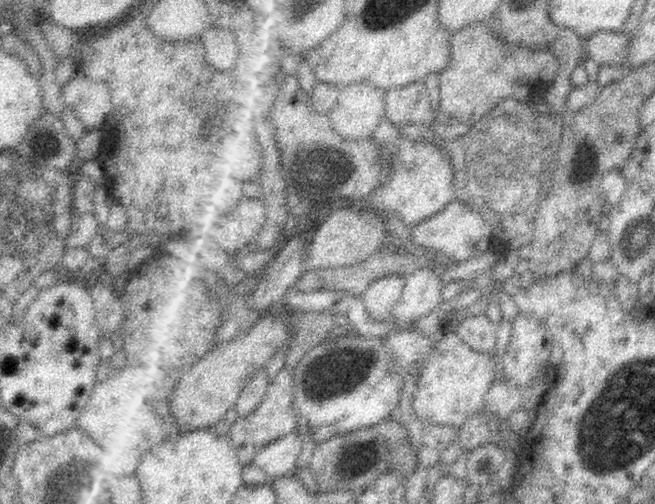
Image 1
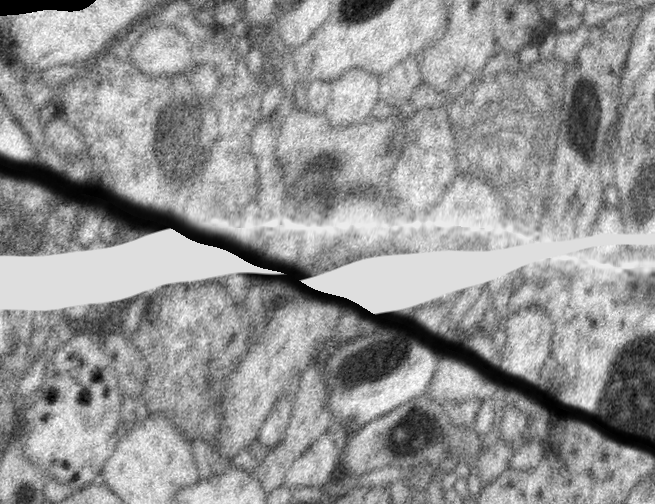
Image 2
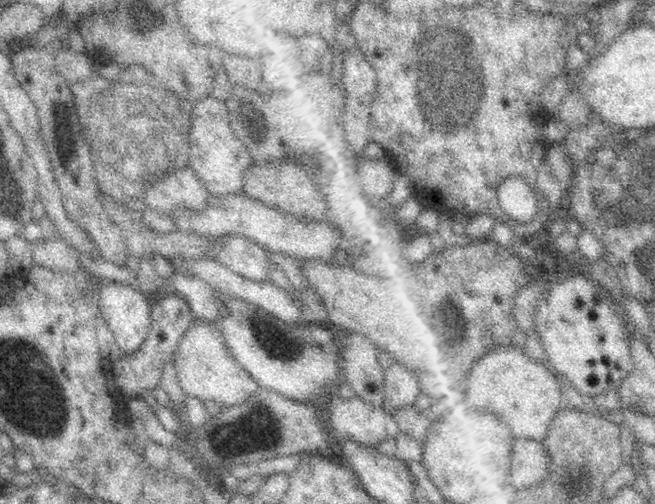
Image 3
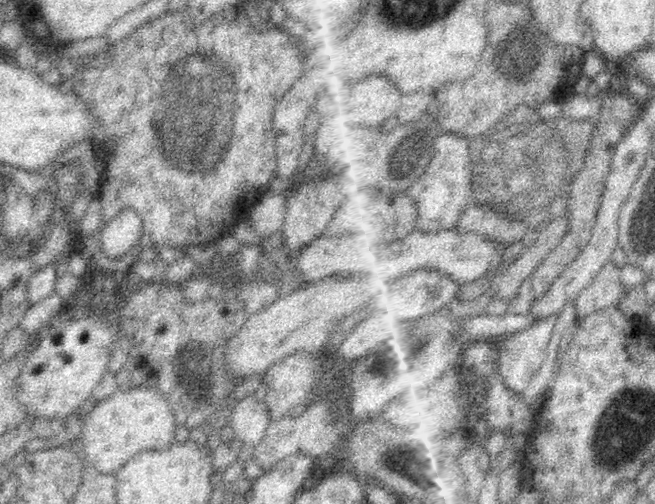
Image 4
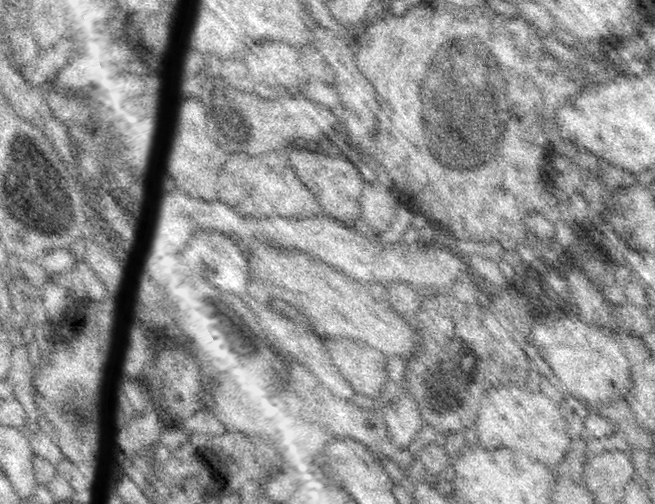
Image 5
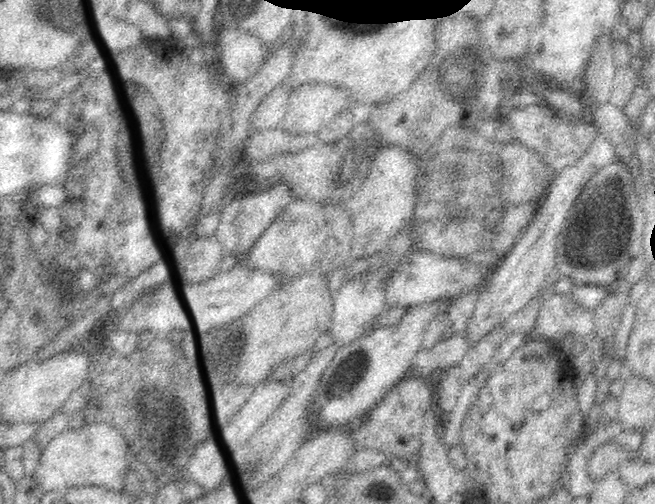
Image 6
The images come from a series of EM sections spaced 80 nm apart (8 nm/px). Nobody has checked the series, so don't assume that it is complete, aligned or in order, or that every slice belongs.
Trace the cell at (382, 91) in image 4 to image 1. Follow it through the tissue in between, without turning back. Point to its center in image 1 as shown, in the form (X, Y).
(359, 107)

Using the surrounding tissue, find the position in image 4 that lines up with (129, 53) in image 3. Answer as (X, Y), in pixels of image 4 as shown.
(526, 92)

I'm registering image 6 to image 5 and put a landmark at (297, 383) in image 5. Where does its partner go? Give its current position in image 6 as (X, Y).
(272, 432)

